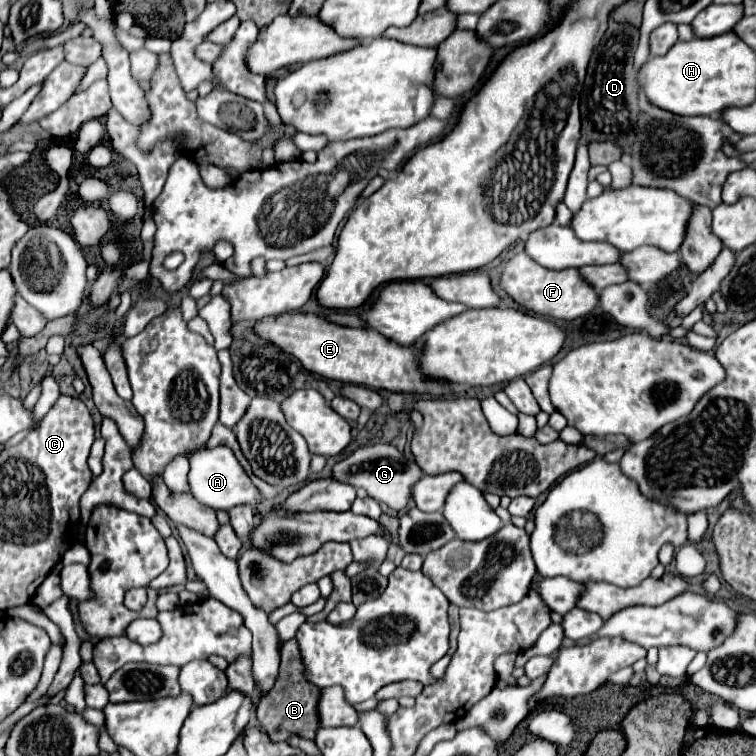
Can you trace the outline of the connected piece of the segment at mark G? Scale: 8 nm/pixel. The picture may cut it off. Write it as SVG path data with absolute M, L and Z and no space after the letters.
M373 444L373 446L363 446L349 454L347 458L339 460L333 466L333 478L351 486L363 488L371 498L377 502L385 502L389 508L395 512L401 512L407 508L411 500L411 488L417 478L421 478L425 472L417 466L415 460L407 460L395 446L391 444Z

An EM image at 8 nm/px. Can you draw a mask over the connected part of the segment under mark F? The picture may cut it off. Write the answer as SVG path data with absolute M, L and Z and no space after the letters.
M515 254L505 264L501 286L523 308L533 310L535 314L541 314L541 316L557 318L557 320L581 318L581 314L589 314L589 310L597 306L597 292L585 282L585 278L581 278L581 272L577 268L559 270L559 272L549 270L533 262L527 254Z

